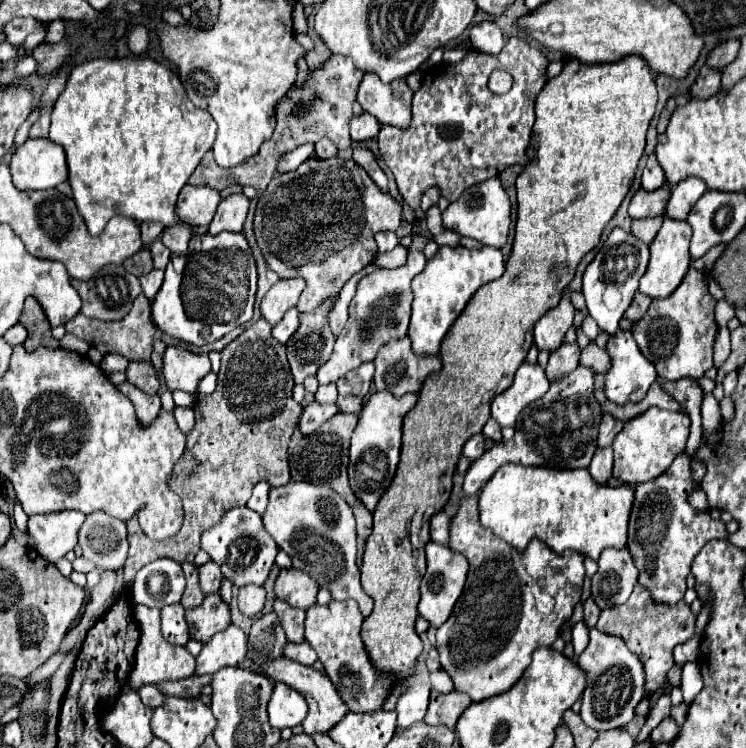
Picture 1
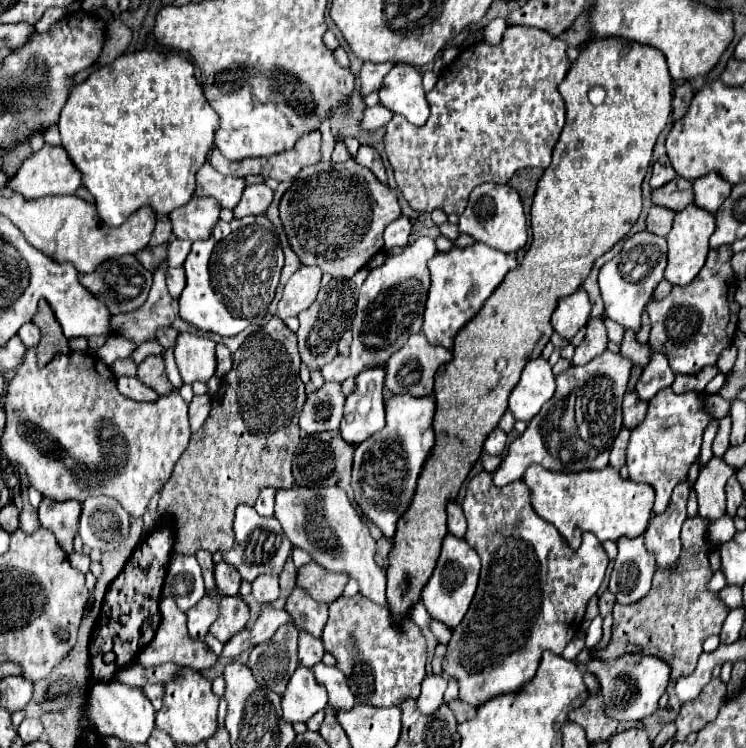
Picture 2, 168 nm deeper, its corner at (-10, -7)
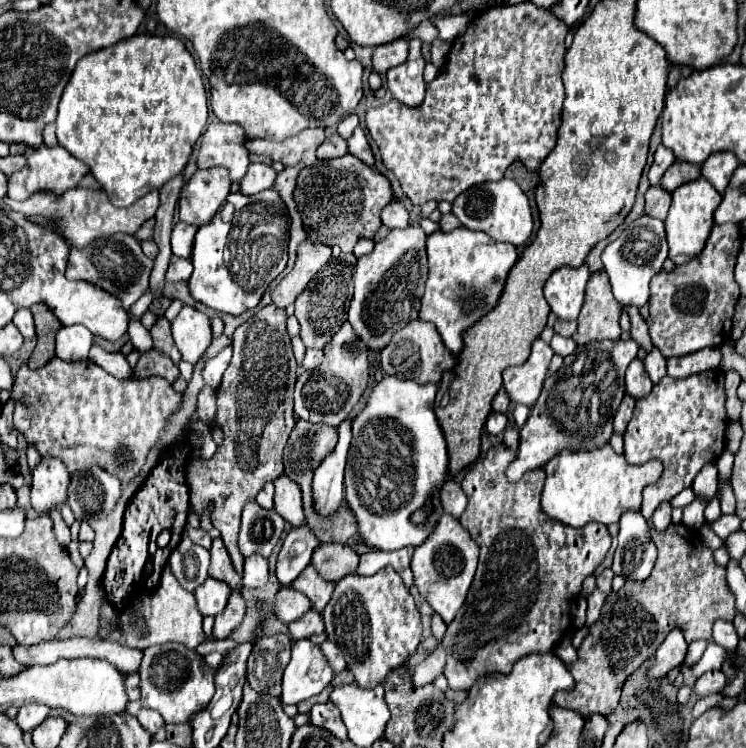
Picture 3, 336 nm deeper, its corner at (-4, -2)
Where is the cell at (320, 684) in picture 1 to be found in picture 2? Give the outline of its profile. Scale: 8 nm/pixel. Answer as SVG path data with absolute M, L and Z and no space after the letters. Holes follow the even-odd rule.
M318 663L316 667L312 667L312 673L314 673L316 681L320 685L324 685L328 691L328 709L326 711L332 711L336 715L338 711L344 711L344 709L350 711L356 705L356 699L346 683L346 677L338 667L328 667L324 663Z

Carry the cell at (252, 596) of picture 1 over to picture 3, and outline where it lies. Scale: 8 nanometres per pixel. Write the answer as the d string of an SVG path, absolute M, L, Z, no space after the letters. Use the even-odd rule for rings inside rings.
M252 554L250 558L246 558L242 584L246 588L260 588L266 582L268 582L268 562L266 562L266 558L262 558L258 554Z

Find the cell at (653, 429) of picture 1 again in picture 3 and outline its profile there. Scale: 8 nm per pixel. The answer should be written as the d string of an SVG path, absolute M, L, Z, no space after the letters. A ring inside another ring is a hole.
M710 370L690 378L664 376L654 384L646 398L636 402L632 420L624 432L624 456L630 464L644 464L660 458L664 464L662 478L644 490L642 514L650 518L660 502L672 500L684 488L690 488L704 464L716 462L726 446L726 392L724 370Z

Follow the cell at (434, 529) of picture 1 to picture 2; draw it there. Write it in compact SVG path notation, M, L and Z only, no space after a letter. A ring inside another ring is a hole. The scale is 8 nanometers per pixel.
M450 501L446 511L448 511L448 533L458 537L458 539L464 537L464 533L466 533L466 519L464 519L462 507L458 503Z

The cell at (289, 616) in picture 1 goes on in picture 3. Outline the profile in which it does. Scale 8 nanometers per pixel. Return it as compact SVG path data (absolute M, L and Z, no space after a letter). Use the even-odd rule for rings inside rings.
M306 566L306 570L302 570L302 574L292 582L292 586L296 590L304 592L312 600L314 610L324 610L336 584L324 582L324 578L318 574L318 570L314 570L314 566Z

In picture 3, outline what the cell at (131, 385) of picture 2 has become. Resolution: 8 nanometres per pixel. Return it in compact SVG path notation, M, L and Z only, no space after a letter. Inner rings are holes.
M94 344L90 350L90 360L116 378L132 378L132 368L122 352L106 352Z

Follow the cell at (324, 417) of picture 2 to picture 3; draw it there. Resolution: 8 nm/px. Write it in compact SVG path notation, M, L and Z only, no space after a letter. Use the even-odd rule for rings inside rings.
M350 322L342 324L342 328L334 334L334 338L324 348L324 360L316 370L304 370L296 380L294 390L294 412L298 418L312 424L328 424L338 426L344 422L358 400L362 398L368 378L370 378L370 348L354 334Z

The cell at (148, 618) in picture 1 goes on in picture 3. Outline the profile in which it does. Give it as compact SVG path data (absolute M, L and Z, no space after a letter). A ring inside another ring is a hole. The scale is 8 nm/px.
M168 564L164 566L160 584L154 590L134 594L130 598L130 610L118 610L118 622L120 622L124 642L126 646L138 650L144 650L154 644L164 644L164 642L182 642L194 650L206 638L202 630L202 618L204 616L198 612L198 604L194 602L194 592L184 590L176 582Z

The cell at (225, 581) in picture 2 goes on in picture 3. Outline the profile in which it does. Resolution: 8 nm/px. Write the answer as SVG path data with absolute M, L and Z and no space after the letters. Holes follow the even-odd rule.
M216 538L212 542L210 554L212 554L212 562L210 562L208 574L212 578L220 578L220 580L228 582L232 588L238 588L240 586L240 576L236 574L232 562L230 562L230 554L228 554L228 550L226 550L226 546L220 538Z

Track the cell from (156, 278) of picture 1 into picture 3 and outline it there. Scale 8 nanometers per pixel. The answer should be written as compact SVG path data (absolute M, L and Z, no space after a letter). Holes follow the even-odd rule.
M172 256L170 258L170 266L168 266L168 272L166 272L166 280L168 282L178 282L178 280L188 280L190 274L192 274L192 262L190 260L184 260L184 258L178 258L178 256Z

